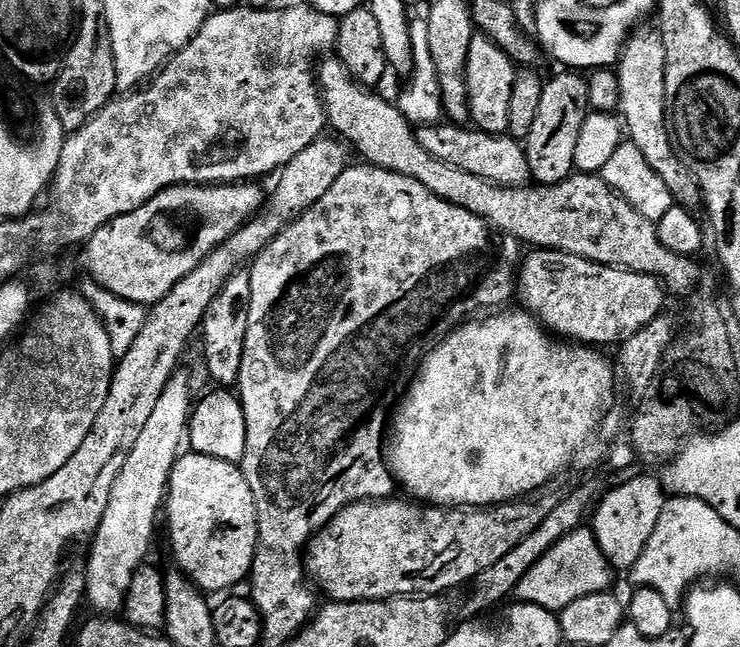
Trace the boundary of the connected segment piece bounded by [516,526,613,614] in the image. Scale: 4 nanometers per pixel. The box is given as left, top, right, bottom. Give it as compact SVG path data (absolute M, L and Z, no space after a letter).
M581 526L556 541L533 564L520 580L516 594L523 603L542 606L558 614L578 598L607 591L611 587L611 574L613 575L611 570L611 565L597 544L594 531L591 527Z

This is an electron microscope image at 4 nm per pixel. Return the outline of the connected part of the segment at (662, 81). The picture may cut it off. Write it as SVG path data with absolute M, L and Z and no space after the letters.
M637 27L624 43L624 51L621 52L618 67L615 69L620 87L618 112L622 117L627 139L646 156L646 161L669 187L675 203L692 210L695 209L695 204L701 203L702 193L695 176L677 156L676 148L672 144L672 135L668 133L666 46L655 27L644 27Z

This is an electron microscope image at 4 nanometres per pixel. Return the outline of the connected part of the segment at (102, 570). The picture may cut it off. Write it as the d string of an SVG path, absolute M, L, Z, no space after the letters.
M177 374L164 388L158 398L154 412L150 414L150 422L146 422L146 430L138 434L138 442L134 442L134 450L130 450L130 458L126 458L126 466L122 466L122 474L114 481L110 489L110 506L106 506L106 514L102 514L102 522L96 535L91 537L92 553L88 556L86 567L86 600L97 608L100 614L116 614L124 607L124 599L130 590L130 582L140 565L149 559L148 551L152 548L152 539L156 536L156 515L161 515L162 503L168 490L168 479L172 467L182 455L180 443L184 444L189 431L189 417L194 404L188 394L188 380L183 374Z

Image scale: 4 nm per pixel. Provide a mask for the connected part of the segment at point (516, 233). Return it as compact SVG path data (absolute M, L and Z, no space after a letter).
M337 57L323 60L316 73L325 119L329 127L336 130L335 135L347 141L355 151L357 148L372 167L406 174L422 182L422 186L438 194L438 198L462 206L462 210L470 210L470 214L482 218L495 231L513 236L521 245L536 250L552 248L555 252L569 252L611 268L657 276L669 293L677 292L680 296L699 286L699 259L674 254L674 250L662 246L656 224L613 191L600 174L577 171L560 184L507 188L466 174L466 170L458 170L458 166L446 166L446 162L438 162L434 154L422 150L413 125L393 101L391 104L375 96L373 89L356 83Z

